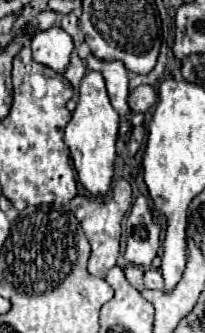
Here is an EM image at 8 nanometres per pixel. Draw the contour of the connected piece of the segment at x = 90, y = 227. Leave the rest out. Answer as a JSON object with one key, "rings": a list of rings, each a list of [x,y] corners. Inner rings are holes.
{"rings":[[[118,180],[112,188],[112,194],[106,200],[98,200],[92,196],[76,196],[70,202],[72,214],[78,218],[78,222],[84,228],[86,238],[90,240],[92,252],[88,260],[88,272],[94,276],[104,278],[106,272],[116,264],[118,252],[120,252],[120,236],[122,236],[122,218],[132,206],[132,188],[126,180]]]}

